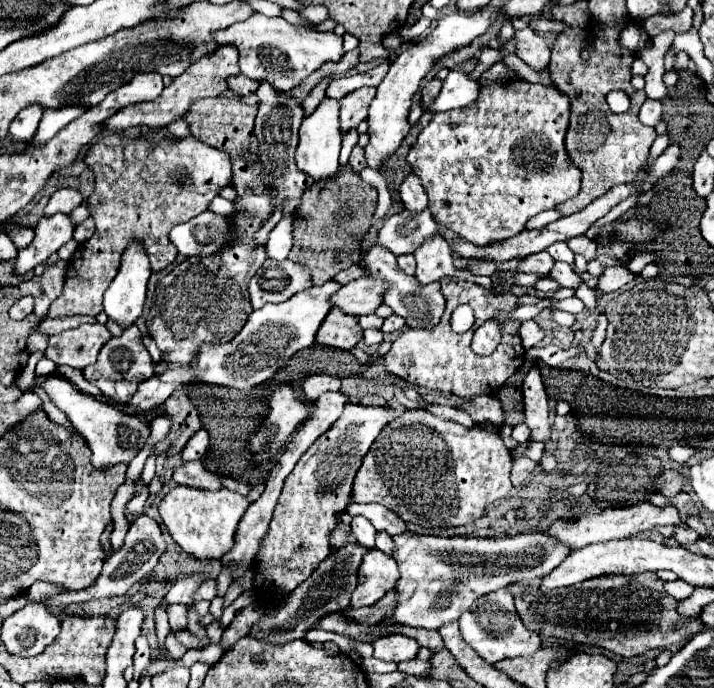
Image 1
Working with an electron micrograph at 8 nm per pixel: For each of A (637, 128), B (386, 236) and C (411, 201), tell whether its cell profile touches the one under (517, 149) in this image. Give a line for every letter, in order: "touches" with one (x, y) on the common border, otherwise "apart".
A: touches (566, 147)
B: touches (430, 214)
C: touches (421, 185)

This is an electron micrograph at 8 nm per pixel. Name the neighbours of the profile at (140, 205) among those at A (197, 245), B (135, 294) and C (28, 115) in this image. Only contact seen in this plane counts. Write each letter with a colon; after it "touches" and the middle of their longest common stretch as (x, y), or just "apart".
A: touches (179, 224)
B: touches (120, 263)
C: apart

